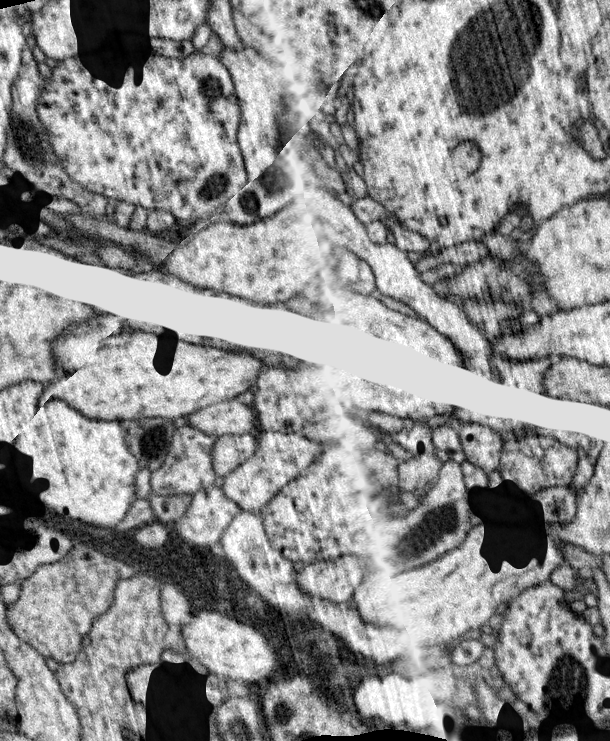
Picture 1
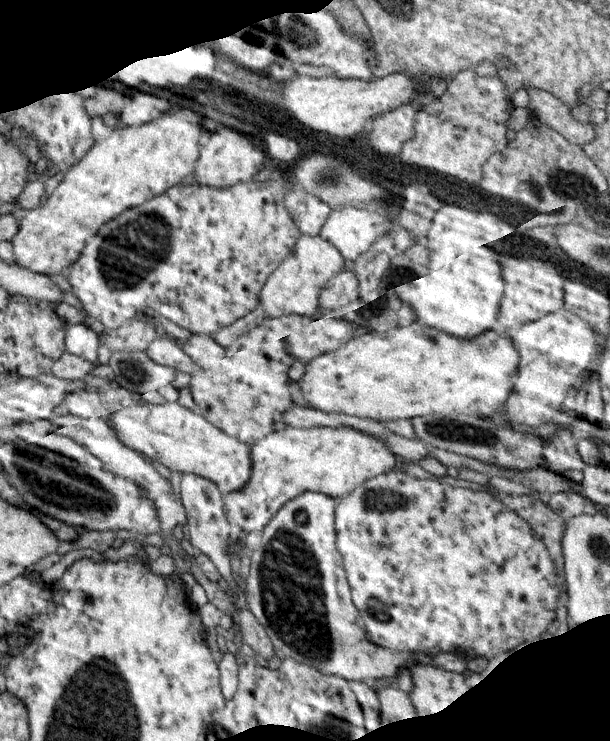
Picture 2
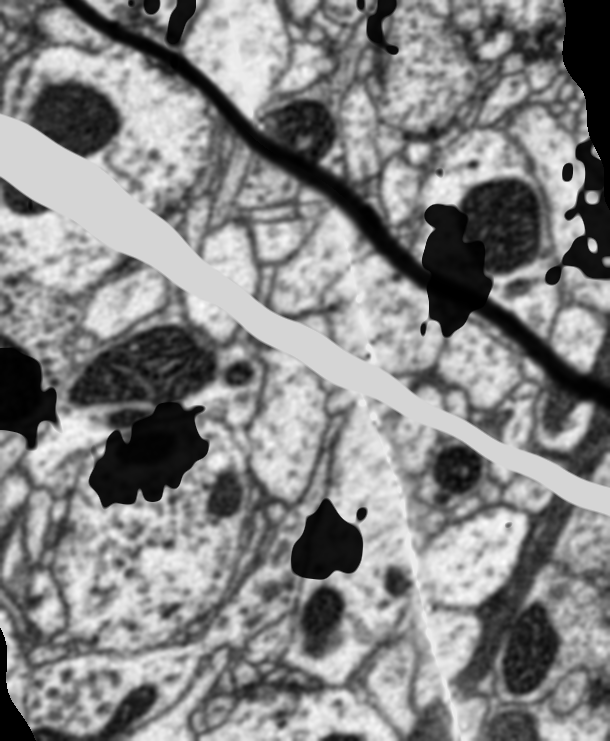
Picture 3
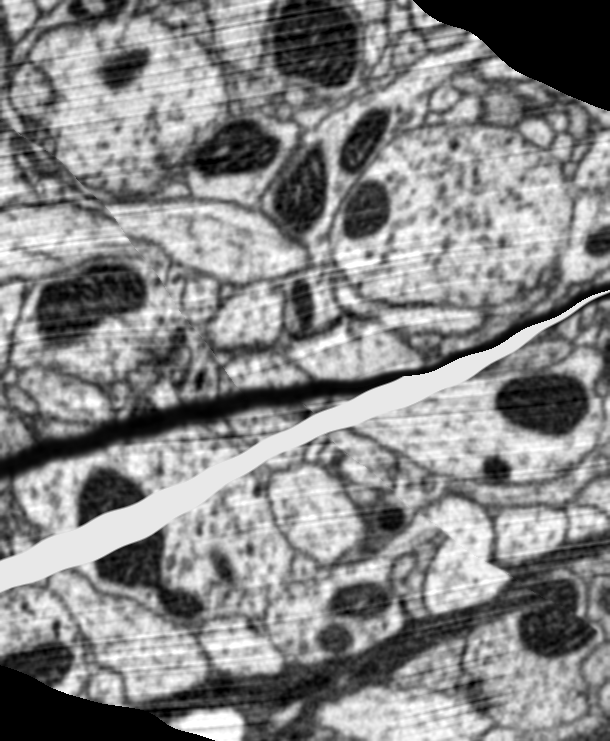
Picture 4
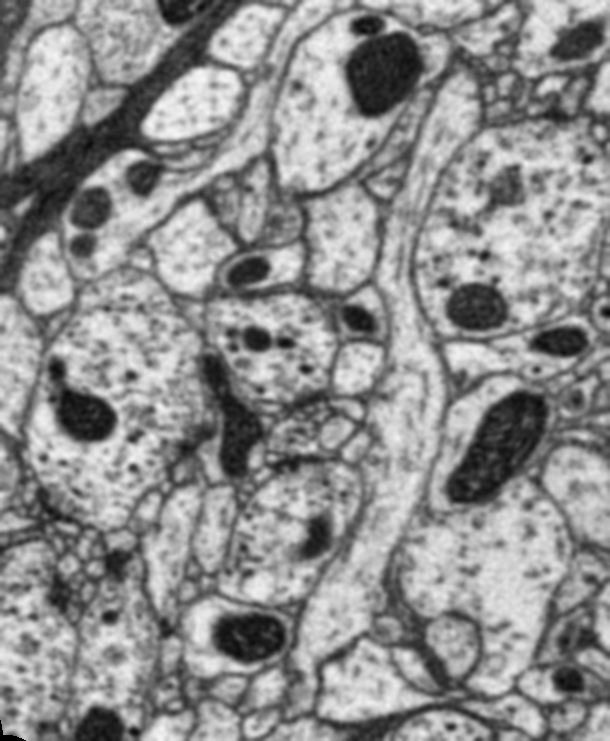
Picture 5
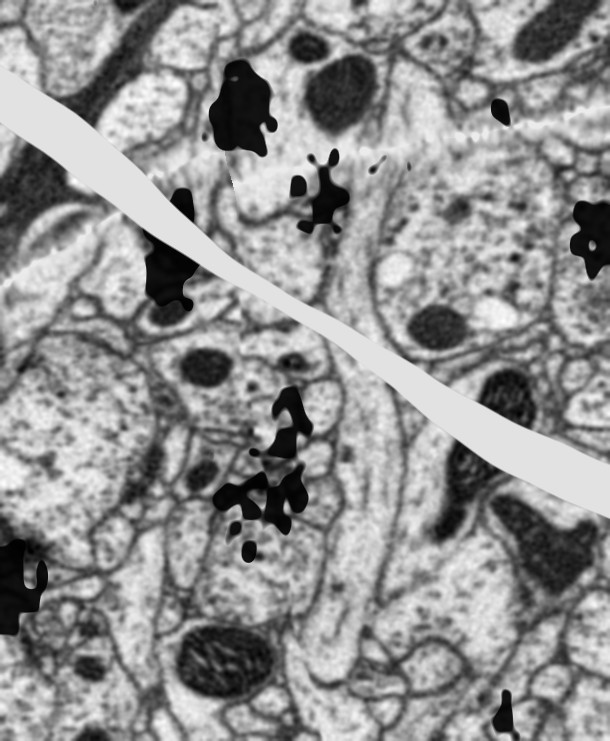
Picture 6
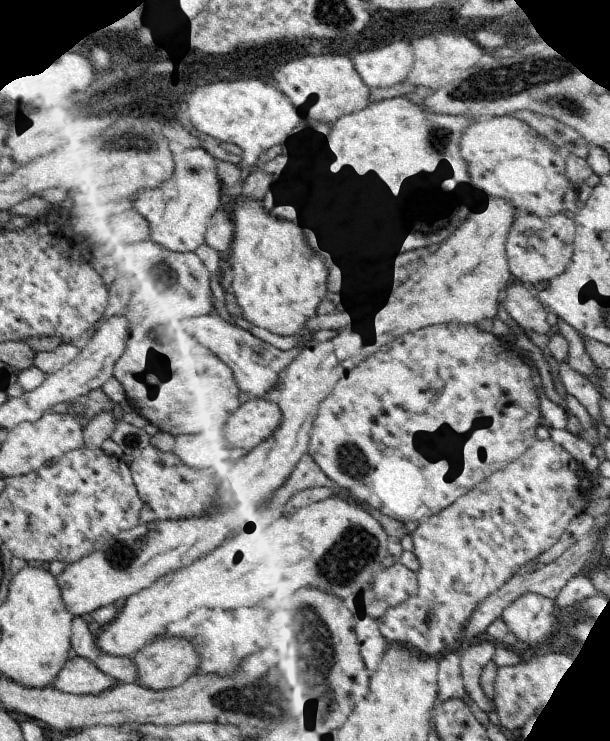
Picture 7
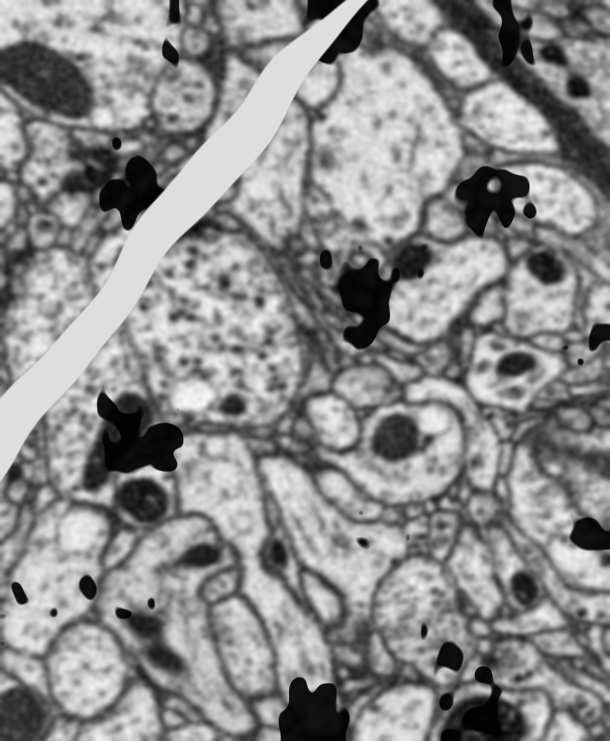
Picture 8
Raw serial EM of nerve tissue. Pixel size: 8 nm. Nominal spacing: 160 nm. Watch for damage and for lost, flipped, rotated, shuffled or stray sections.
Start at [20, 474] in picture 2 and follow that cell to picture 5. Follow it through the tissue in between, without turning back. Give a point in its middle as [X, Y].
[284, 534]

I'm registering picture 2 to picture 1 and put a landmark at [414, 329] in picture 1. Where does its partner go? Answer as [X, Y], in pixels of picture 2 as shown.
[152, 458]

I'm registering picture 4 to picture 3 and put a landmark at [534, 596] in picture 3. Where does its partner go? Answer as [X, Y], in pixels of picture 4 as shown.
[515, 601]

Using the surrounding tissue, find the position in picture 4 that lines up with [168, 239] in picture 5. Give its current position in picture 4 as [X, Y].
[316, 563]

